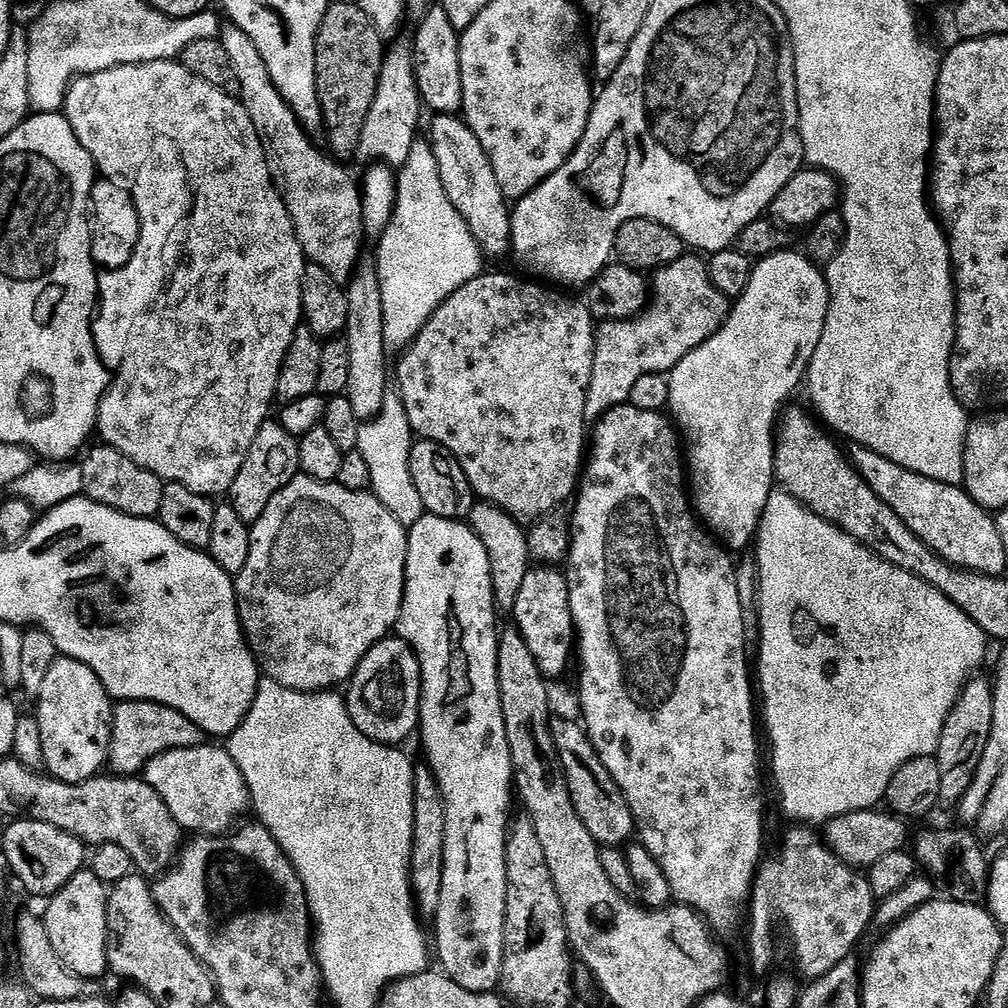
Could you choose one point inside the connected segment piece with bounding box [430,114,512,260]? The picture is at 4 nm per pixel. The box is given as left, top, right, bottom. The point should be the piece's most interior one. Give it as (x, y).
(467, 177)

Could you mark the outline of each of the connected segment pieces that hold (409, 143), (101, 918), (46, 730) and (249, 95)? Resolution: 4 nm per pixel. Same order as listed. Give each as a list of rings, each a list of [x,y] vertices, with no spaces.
[[[393,43],[387,49],[378,94],[362,126],[358,153],[359,159],[386,164],[393,170],[399,170],[406,162],[406,158],[410,158],[410,150],[414,150],[414,142],[418,138],[419,132],[416,131],[420,128],[420,112],[422,113],[422,97],[414,48],[411,43],[400,43]]]
[[[85,870],[74,874],[74,878],[47,901],[48,909],[42,912],[54,954],[58,954],[64,965],[84,980],[99,981],[99,976],[109,971],[106,926],[109,891],[109,885],[103,884],[91,870]]]
[[[60,656],[46,673],[46,682],[42,686],[42,694],[35,701],[34,715],[42,730],[42,754],[44,768],[62,782],[77,784],[89,780],[105,767],[108,758],[108,747],[112,737],[112,713],[114,701],[102,686],[98,674],[90,670],[82,662],[72,660],[68,656]]]
[[[228,22],[220,29],[219,40],[222,46],[226,46],[226,54],[234,66],[234,74],[238,74],[240,83],[240,95],[238,97],[243,104],[246,114],[250,114],[250,122],[254,122],[254,130],[258,130],[258,138],[264,147],[264,153],[268,159],[268,165],[272,171],[272,179],[276,181],[276,189],[280,197],[284,199],[286,210],[294,222],[294,230],[298,242],[302,246],[305,257],[311,263],[322,266],[330,278],[334,278],[341,284],[347,285],[355,277],[358,265],[361,263],[360,251],[366,245],[364,235],[364,197],[361,185],[347,172],[343,163],[337,162],[323,147],[315,148],[312,145],[313,137],[304,131],[300,119],[293,114],[290,106],[278,94],[278,86],[270,78],[270,70],[266,62],[262,62],[262,54],[258,54],[254,42],[238,26]]]

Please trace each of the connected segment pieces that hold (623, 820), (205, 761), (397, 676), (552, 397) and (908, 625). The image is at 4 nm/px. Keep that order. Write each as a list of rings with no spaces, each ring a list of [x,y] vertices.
[[[552,720],[552,737],[554,738],[554,750],[558,750],[558,762],[562,762],[562,770],[566,774],[566,782],[570,786],[570,794],[574,798],[574,810],[578,810],[578,818],[582,818],[586,830],[590,830],[590,838],[594,838],[597,844],[606,848],[623,849],[637,835],[636,819],[630,810],[630,802],[626,802],[626,794],[610,778],[610,770],[602,766],[602,758],[598,758],[598,750],[594,750],[592,740],[588,736],[588,729],[583,723],[572,720]]]
[[[205,742],[202,746],[175,748],[158,754],[142,773],[142,779],[158,790],[162,802],[166,802],[166,810],[174,814],[181,829],[185,833],[192,832],[188,834],[227,833],[250,808],[242,770],[238,770],[234,758],[230,758],[227,747],[215,748],[212,744],[215,743]]]
[[[399,638],[379,640],[356,667],[346,688],[346,703],[354,726],[366,738],[393,746],[413,739],[420,727],[420,663],[413,648]]]
[[[488,272],[474,277],[466,286],[462,286],[422,326],[415,340],[408,345],[406,351],[399,357],[400,365],[394,368],[394,384],[402,398],[402,406],[406,406],[406,418],[410,418],[413,433],[419,439],[438,442],[458,458],[462,470],[466,470],[466,478],[472,491],[485,504],[493,504],[506,514],[514,517],[519,524],[531,526],[541,520],[546,514],[565,507],[564,503],[571,501],[578,491],[582,479],[582,465],[586,460],[586,394],[590,390],[592,371],[594,370],[594,350],[596,349],[597,321],[592,319],[587,303],[571,300],[571,295],[545,286],[531,279],[519,280],[516,276],[507,276],[504,272]]]
[[[774,490],[770,494],[760,519],[755,548],[754,559],[759,572],[760,636],[754,652],[754,684],[758,689],[758,712],[762,717],[762,728],[768,731],[768,744],[772,747],[772,780],[780,795],[780,808],[792,822],[804,826],[823,826],[829,820],[838,818],[838,814],[875,809],[884,799],[890,778],[894,778],[903,764],[910,762],[910,758],[935,756],[942,738],[942,726],[954,702],[960,697],[961,690],[975,673],[972,671],[983,662],[990,637],[980,629],[978,622],[974,622],[974,618],[970,618],[970,614],[958,610],[958,606],[954,606],[946,594],[922,582],[922,578],[906,570],[898,570],[898,566],[890,566],[890,562],[878,558],[878,554],[874,554],[871,548],[850,538],[850,534],[838,526],[818,518],[818,514],[811,512],[786,491]]]

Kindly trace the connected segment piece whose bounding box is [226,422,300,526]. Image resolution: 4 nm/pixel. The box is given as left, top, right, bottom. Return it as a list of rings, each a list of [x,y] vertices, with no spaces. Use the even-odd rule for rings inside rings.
[[[266,422],[261,426],[250,446],[246,462],[242,462],[242,470],[238,470],[238,478],[234,478],[232,489],[226,494],[242,522],[249,526],[256,524],[266,506],[270,506],[270,498],[296,479],[300,472],[299,449],[299,439],[289,434],[279,422]]]

